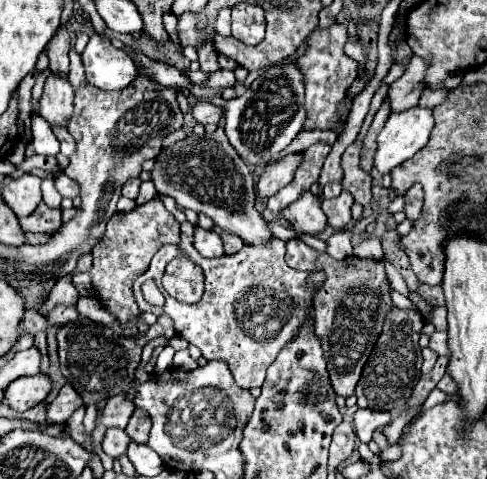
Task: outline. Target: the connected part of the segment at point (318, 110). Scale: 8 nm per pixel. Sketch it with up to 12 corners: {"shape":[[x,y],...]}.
{"shape":[[343,24],[315,28],[297,58],[305,130],[333,130],[357,78]]}

